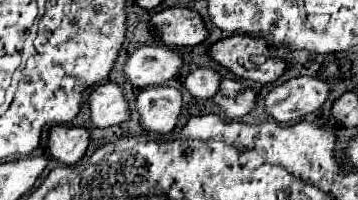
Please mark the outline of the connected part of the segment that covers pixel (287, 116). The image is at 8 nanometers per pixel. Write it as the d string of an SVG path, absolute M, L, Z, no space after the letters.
M299 76L285 82L283 86L275 86L267 94L265 106L277 122L285 124L319 110L325 104L329 92L331 86L325 80L315 76Z

